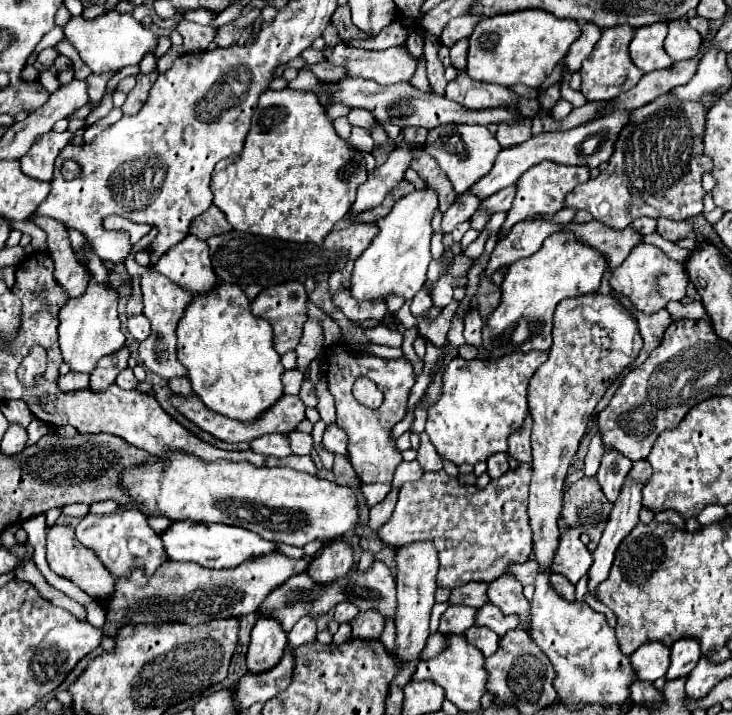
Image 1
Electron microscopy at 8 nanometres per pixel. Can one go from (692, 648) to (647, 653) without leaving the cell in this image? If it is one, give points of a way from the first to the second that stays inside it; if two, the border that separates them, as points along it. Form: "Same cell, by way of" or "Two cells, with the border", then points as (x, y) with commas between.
Two cells, with the border (665, 676), (670, 665), (671, 647)

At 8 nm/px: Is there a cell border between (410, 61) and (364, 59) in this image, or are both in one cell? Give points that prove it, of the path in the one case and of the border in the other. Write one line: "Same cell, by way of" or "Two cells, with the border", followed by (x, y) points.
Same cell, by way of (387, 63)

